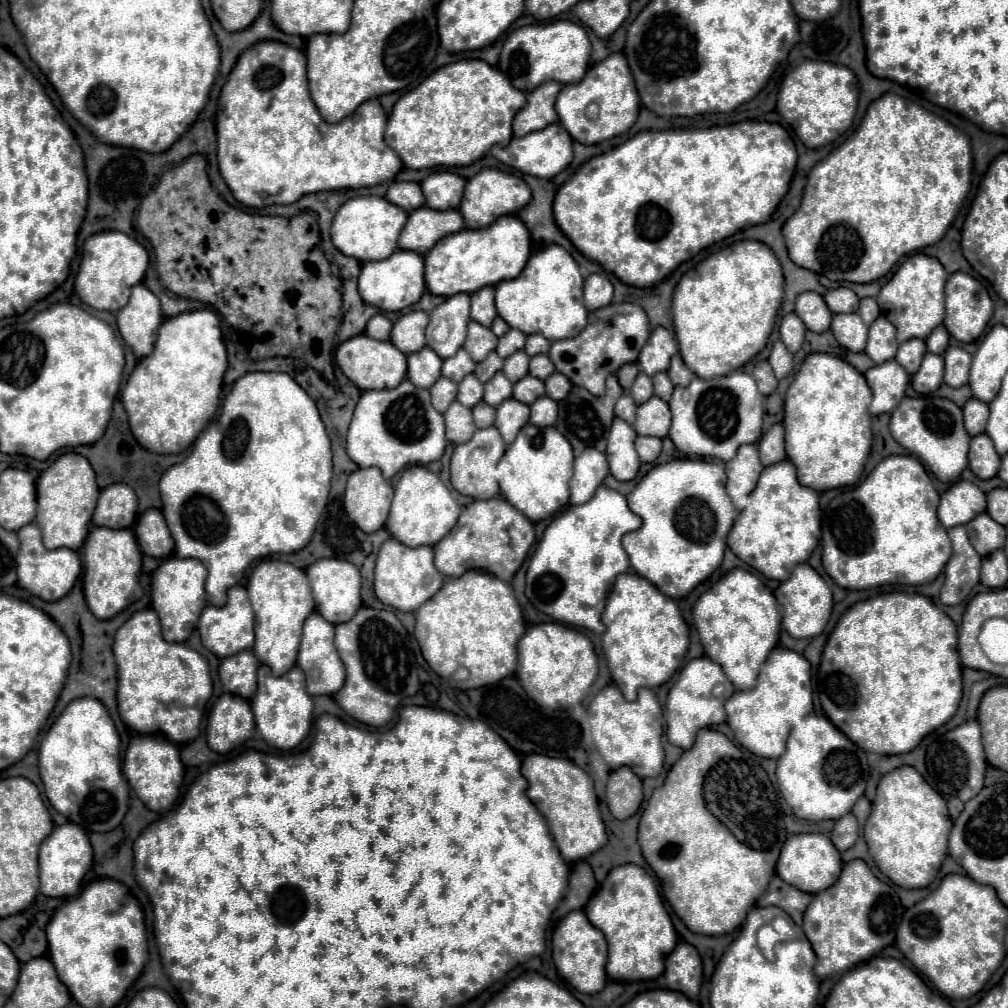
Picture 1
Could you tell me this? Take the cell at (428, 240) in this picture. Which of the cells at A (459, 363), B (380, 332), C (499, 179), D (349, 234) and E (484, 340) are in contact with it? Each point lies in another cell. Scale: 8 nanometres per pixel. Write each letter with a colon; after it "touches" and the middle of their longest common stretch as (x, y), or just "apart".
A: apart
B: apart
C: touches (462, 218)
D: touches (402, 229)
E: apart

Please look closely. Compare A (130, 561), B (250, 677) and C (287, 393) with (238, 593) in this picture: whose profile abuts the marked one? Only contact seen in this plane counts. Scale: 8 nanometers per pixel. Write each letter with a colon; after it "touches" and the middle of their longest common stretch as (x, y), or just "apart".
A: apart
B: touches (236, 653)
C: touches (226, 596)

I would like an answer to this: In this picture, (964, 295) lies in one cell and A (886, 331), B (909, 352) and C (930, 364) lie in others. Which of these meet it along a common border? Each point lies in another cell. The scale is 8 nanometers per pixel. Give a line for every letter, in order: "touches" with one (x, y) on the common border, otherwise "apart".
A: apart
B: apart
C: apart

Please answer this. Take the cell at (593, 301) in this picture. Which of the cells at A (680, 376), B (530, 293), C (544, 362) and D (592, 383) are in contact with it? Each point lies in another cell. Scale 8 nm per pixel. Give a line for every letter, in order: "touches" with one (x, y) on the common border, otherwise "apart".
A: apart
B: touches (583, 296)
C: apart
D: touches (599, 307)

